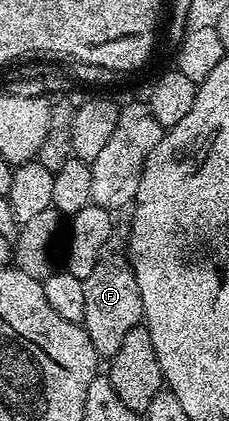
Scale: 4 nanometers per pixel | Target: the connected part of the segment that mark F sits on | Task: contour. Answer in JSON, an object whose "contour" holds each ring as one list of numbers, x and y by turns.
{"contour":[[99,260,92,275,88,275,88,279,82,282,84,287,84,319,80,322,88,339,92,339,92,347,102,359,114,357,116,351,120,351,120,343,124,343,124,337,128,335,128,331,132,331,132,327,136,327,143,320,140,287,136,287,136,275,133,268,125,260,122,260,123,262,106,260]]}

